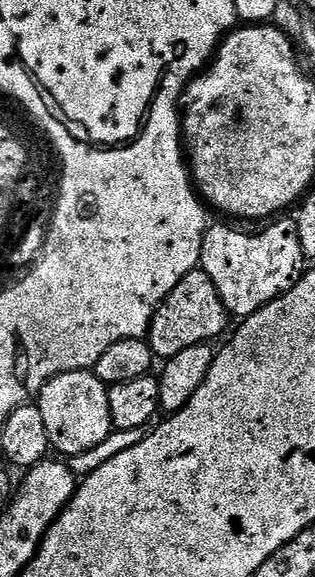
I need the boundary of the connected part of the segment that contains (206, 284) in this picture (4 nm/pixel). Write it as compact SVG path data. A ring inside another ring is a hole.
M200 268L187 272L169 295L164 298L153 314L149 325L147 341L154 355L164 360L171 356L179 356L183 348L203 346L212 343L225 329L230 329L231 315L223 300L219 300L219 292L215 292L215 284L211 284L211 276Z

